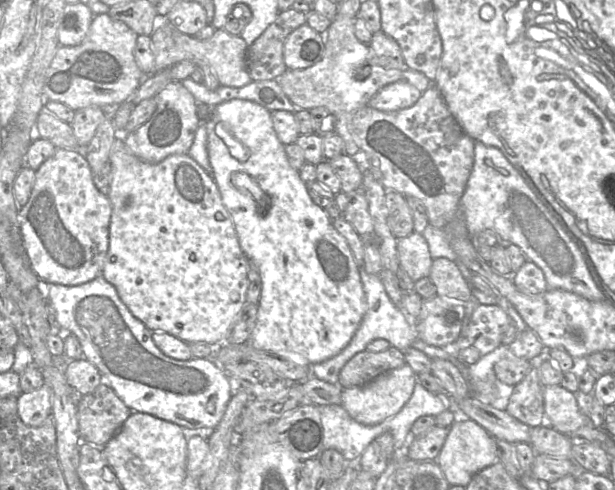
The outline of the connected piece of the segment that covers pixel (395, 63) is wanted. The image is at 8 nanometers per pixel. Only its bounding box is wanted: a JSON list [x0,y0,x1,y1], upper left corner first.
[369,31,407,70]

